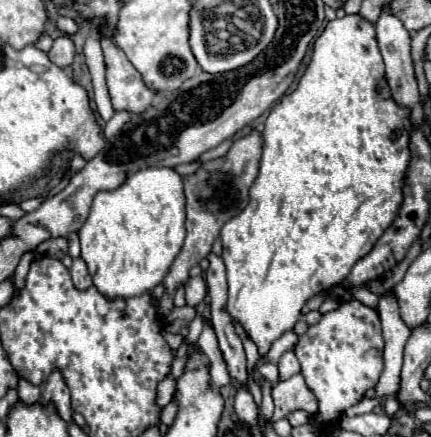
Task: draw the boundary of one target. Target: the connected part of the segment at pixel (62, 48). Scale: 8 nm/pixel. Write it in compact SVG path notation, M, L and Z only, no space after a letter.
M69 36L57 38L49 50L51 62L55 62L57 66L63 66L63 68L67 68L73 62L73 56L75 56L75 46Z

